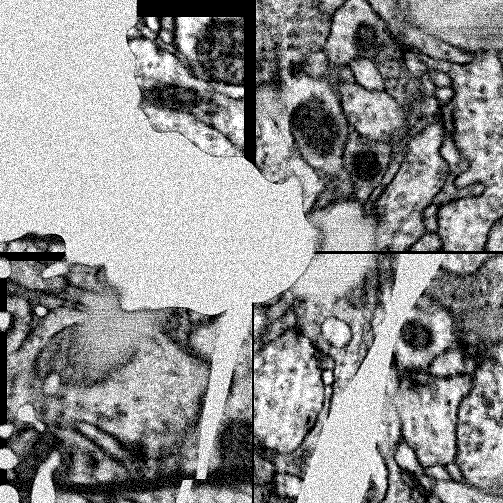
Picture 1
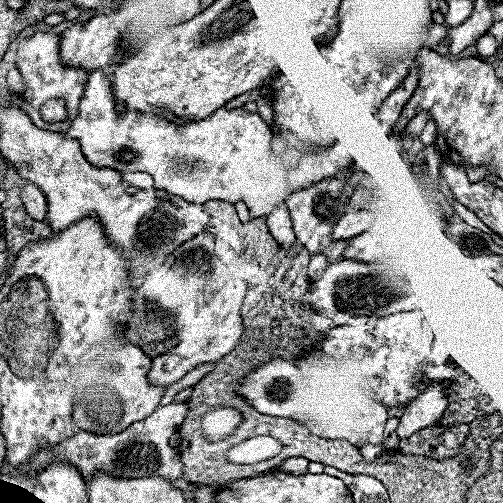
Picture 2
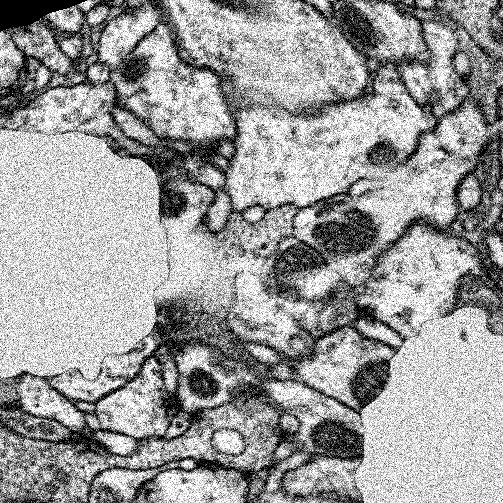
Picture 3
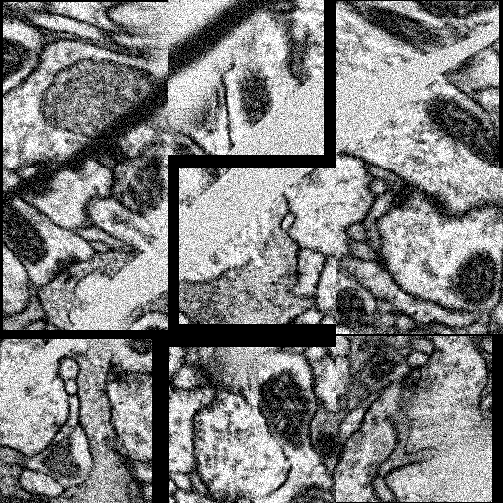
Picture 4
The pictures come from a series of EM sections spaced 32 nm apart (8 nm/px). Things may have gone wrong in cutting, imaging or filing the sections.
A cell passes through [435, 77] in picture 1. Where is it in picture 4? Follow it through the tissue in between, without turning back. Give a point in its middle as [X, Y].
[423, 346]

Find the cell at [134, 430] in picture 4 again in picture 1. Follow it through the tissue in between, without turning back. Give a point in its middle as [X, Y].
[430, 410]

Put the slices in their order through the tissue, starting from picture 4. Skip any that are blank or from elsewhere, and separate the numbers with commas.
4, 2, 1, 3

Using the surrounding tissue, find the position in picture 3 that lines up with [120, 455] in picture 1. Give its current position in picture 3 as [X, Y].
[364, 326]

